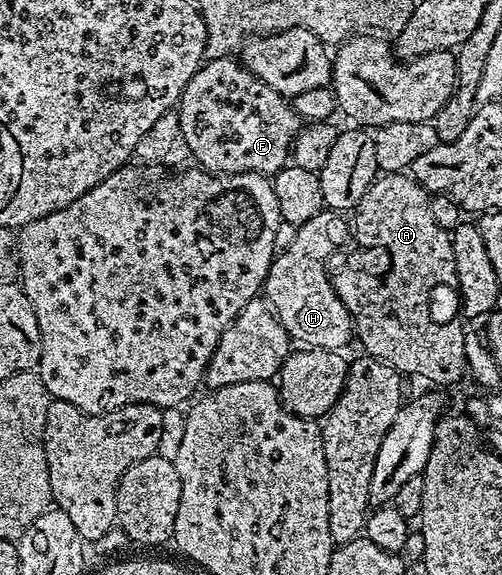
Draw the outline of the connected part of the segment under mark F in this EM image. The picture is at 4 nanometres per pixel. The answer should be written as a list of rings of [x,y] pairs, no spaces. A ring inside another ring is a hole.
[[[233,58],[202,63],[191,82],[187,82],[175,111],[181,127],[180,143],[189,147],[190,154],[201,163],[198,165],[210,174],[256,172],[266,178],[276,176],[290,163],[293,139],[303,127],[301,117],[293,112],[293,107],[286,97],[271,90],[271,86],[251,75],[244,64]]]

